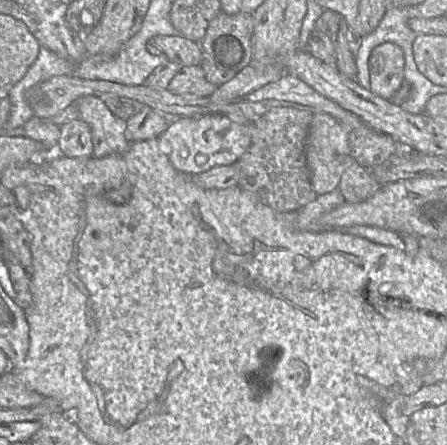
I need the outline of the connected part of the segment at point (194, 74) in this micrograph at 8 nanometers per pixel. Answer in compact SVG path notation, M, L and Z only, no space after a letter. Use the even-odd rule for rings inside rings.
M197 65L181 67L168 84L167 89L176 95L210 97L216 88L215 85L206 80L201 65Z

